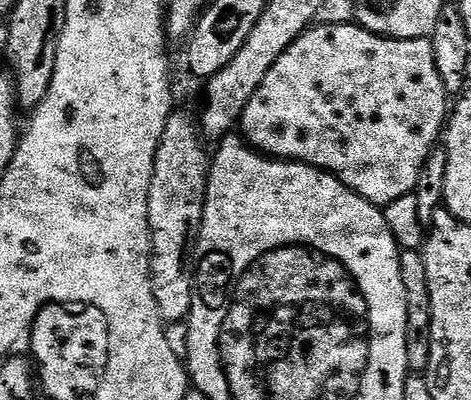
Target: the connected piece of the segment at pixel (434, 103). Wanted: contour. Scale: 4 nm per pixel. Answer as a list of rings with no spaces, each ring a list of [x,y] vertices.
[[[357,23],[352,25],[319,24],[317,27],[307,29],[301,37],[292,42],[288,51],[284,51],[284,55],[280,55],[280,59],[274,64],[272,71],[268,71],[268,75],[264,75],[264,83],[260,83],[256,95],[252,95],[252,99],[244,111],[240,122],[240,133],[251,149],[271,159],[301,161],[304,165],[311,165],[326,173],[333,173],[353,193],[368,199],[374,205],[384,207],[404,195],[415,192],[417,180],[421,177],[425,161],[443,140],[444,130],[448,124],[446,100],[448,100],[448,94],[444,87],[444,79],[440,79],[440,71],[436,69],[436,55],[432,51],[429,37],[397,41],[391,37],[377,37],[375,33],[370,33]]]

